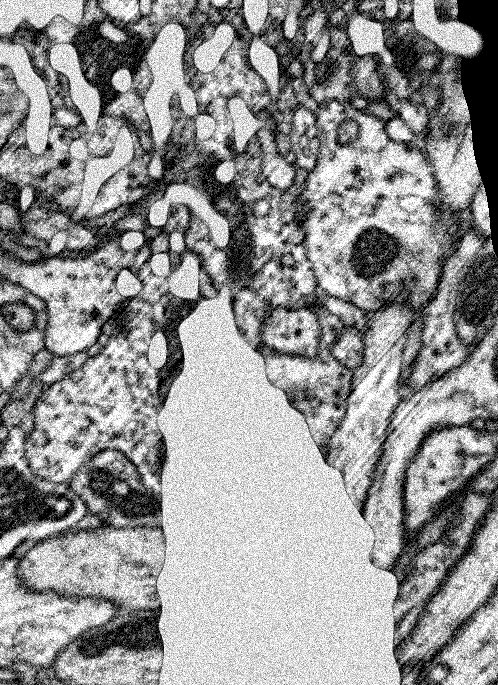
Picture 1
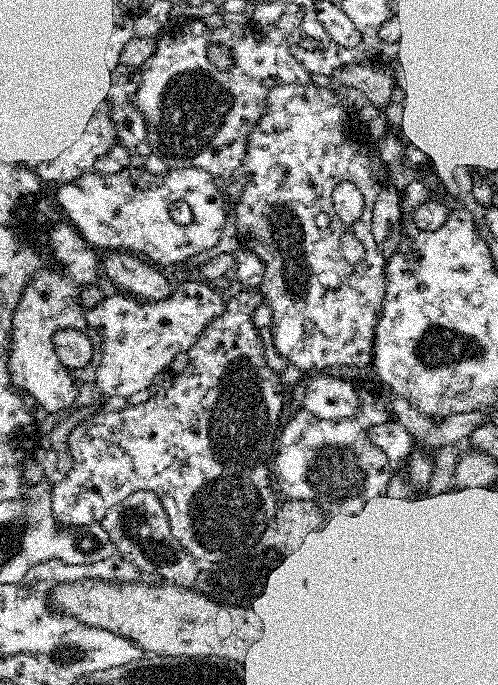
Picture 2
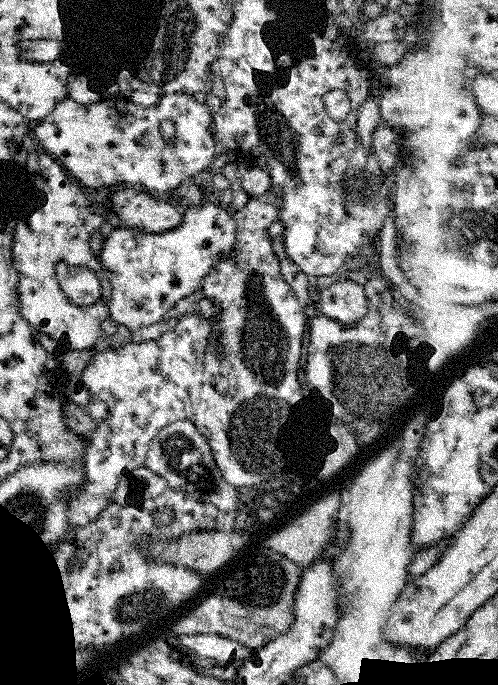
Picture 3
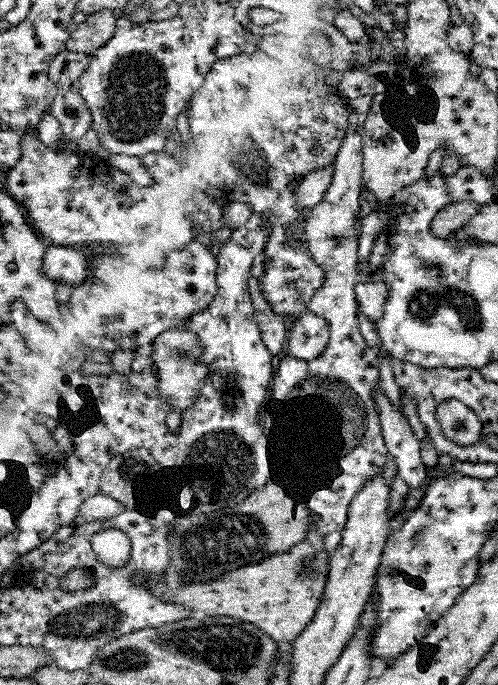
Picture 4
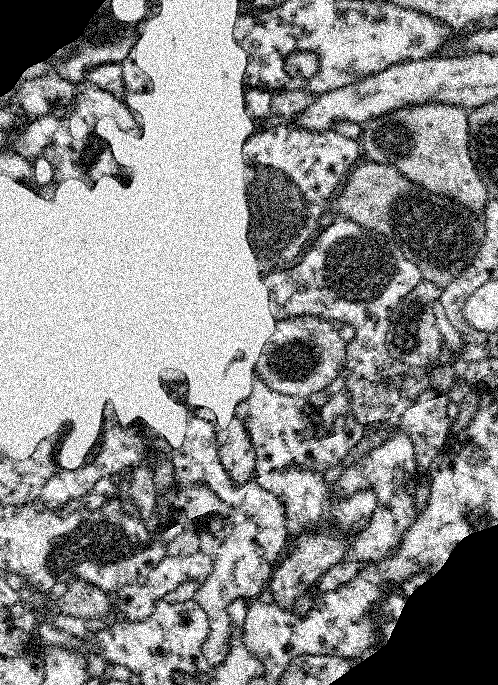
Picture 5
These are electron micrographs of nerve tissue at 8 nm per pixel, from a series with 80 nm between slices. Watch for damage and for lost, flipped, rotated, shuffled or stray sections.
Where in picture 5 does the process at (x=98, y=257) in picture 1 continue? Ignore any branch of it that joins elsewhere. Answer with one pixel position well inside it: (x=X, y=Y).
(x=290, y=437)

